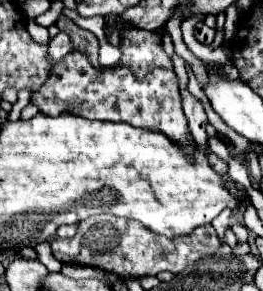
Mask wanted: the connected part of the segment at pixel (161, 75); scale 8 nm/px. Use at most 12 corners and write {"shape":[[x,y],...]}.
{"shape":[[117,31],[123,59],[71,51],[31,105],[165,131],[191,153],[163,37]]}

